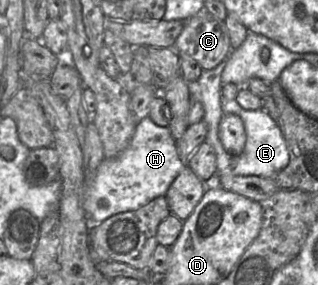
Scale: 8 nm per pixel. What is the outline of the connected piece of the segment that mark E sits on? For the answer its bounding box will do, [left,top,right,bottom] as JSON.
[217,95,289,178]

